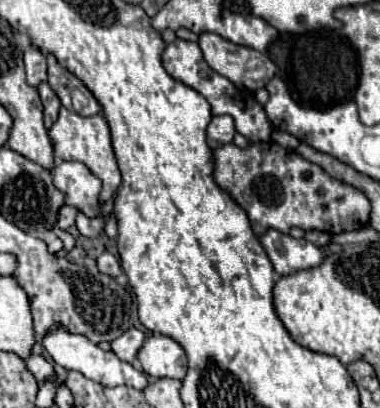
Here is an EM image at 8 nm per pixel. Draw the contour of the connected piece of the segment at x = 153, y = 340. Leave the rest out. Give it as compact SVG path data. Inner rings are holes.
M152 334L144 340L140 352L136 354L142 370L152 378L176 378L186 376L186 354L182 346L170 336Z

